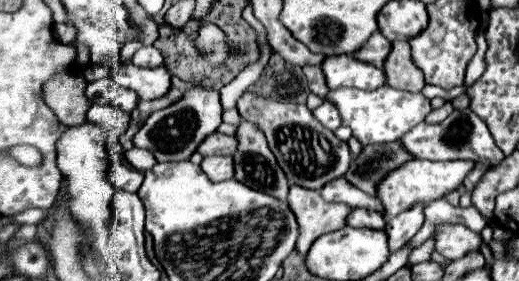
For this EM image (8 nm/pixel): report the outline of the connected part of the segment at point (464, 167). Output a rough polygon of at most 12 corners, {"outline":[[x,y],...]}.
{"outline":[[412,160],[378,186],[386,214],[462,188],[472,162]]}

